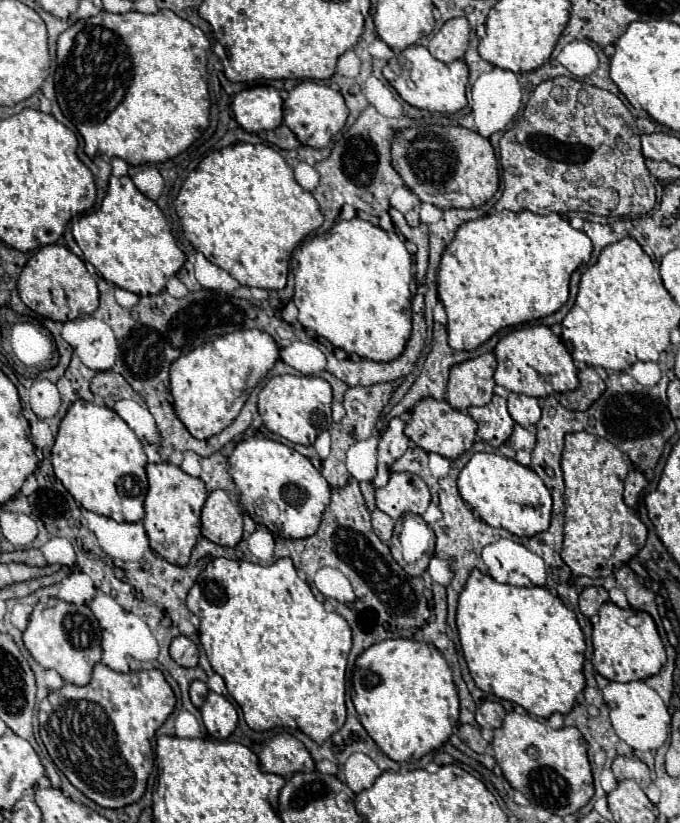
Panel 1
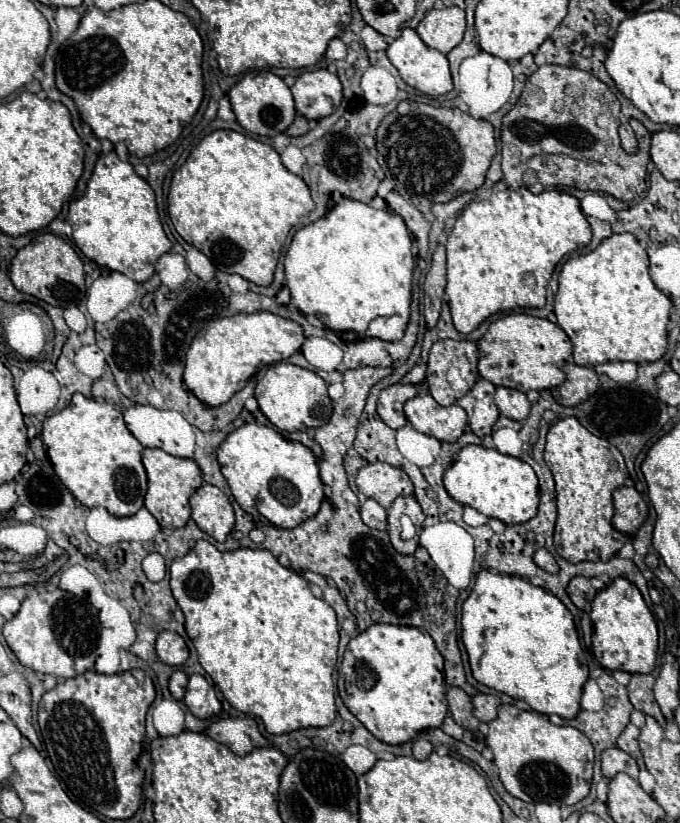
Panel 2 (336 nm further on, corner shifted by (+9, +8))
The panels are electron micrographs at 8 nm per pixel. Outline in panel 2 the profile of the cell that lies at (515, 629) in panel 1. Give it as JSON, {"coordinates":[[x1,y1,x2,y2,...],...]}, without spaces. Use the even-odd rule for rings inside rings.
{"coordinates":[[489,569,477,573,477,581,461,611,461,635,469,655,473,677,491,689,507,693,513,699,525,701,541,715,559,715,573,719,579,713,579,699,589,677,587,661,579,643,579,635,569,609,547,589,531,585,523,577,501,575]]}

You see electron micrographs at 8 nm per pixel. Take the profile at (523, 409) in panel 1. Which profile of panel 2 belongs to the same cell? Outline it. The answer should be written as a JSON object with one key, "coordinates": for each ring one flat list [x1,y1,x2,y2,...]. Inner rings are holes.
{"coordinates":[[497,387,495,405,501,411,501,415,515,419,515,421,523,421,531,409,531,403,527,401,525,393,517,389,507,389,507,387]]}

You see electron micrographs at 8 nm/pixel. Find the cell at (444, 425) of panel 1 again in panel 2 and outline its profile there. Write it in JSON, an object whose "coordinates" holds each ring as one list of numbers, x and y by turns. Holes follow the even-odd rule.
{"coordinates":[[431,395,409,399,405,403,405,415,417,431,447,443,455,443,467,427,467,413,459,405,441,407]]}

